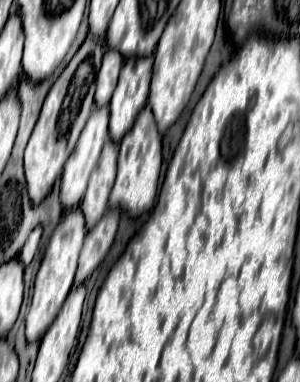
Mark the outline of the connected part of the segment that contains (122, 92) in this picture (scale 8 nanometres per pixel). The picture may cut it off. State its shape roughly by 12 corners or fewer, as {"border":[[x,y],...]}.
{"border":[[153,55],[127,59],[109,111],[117,143],[147,103]]}

